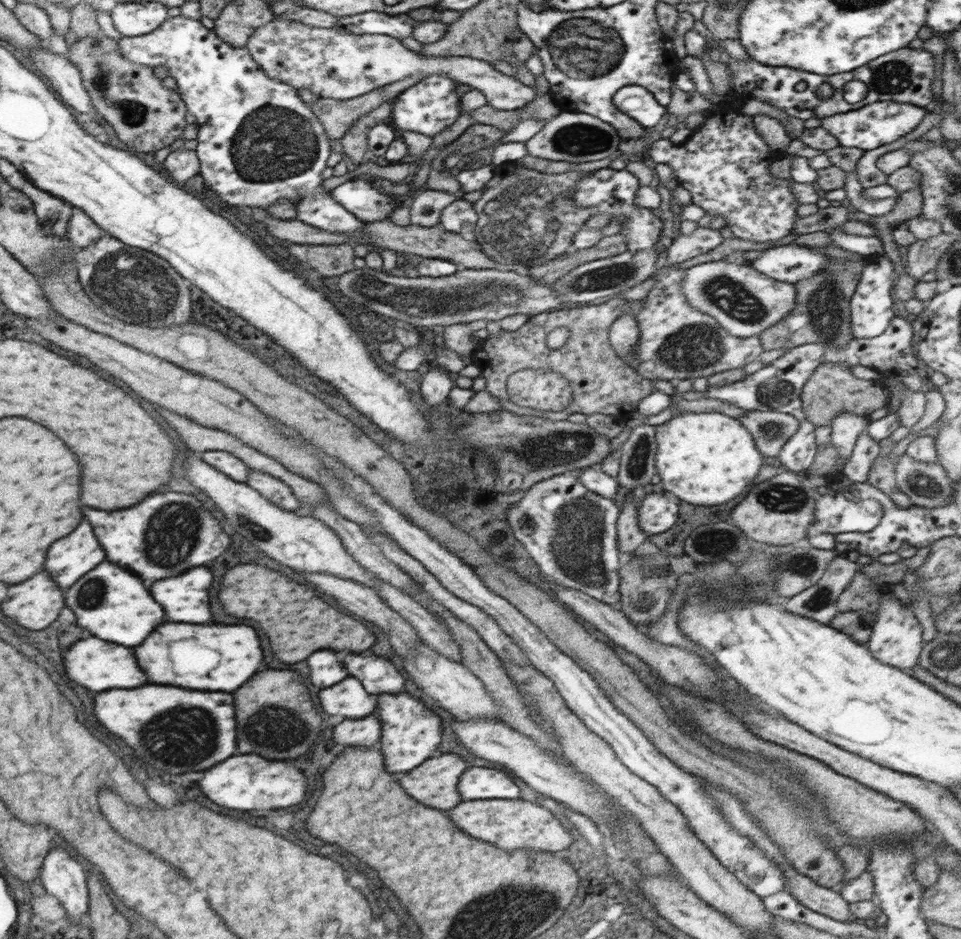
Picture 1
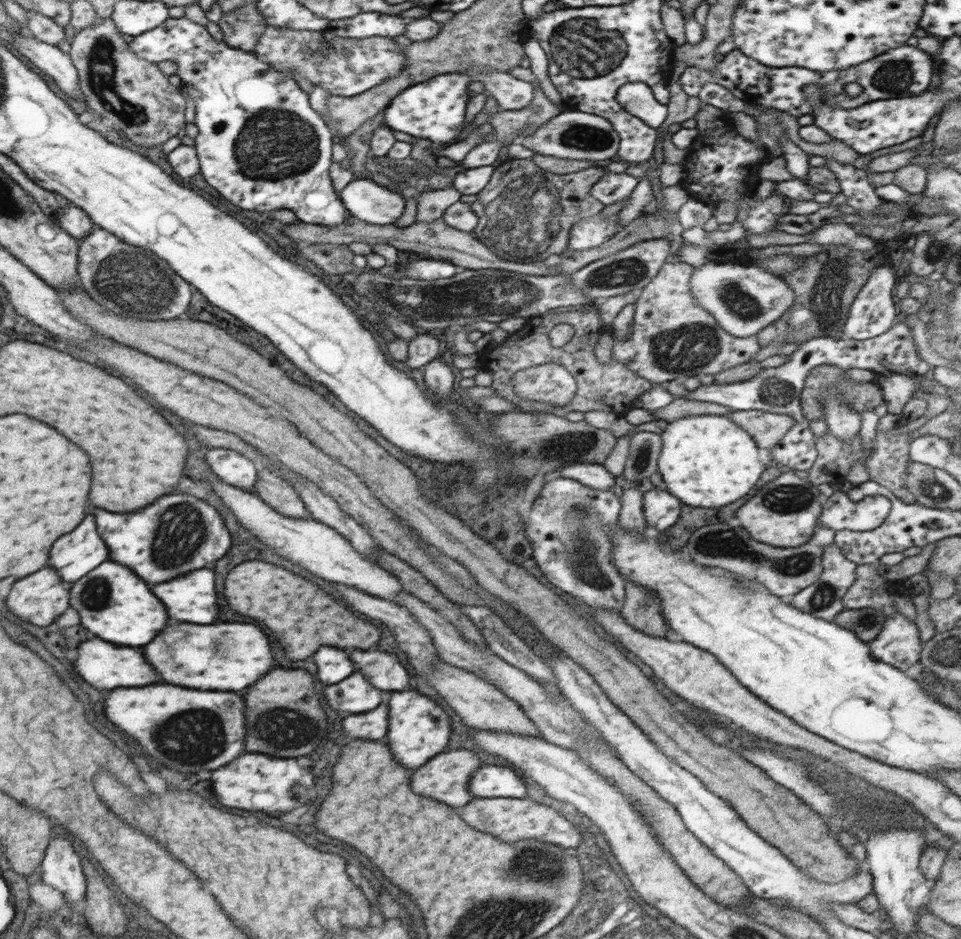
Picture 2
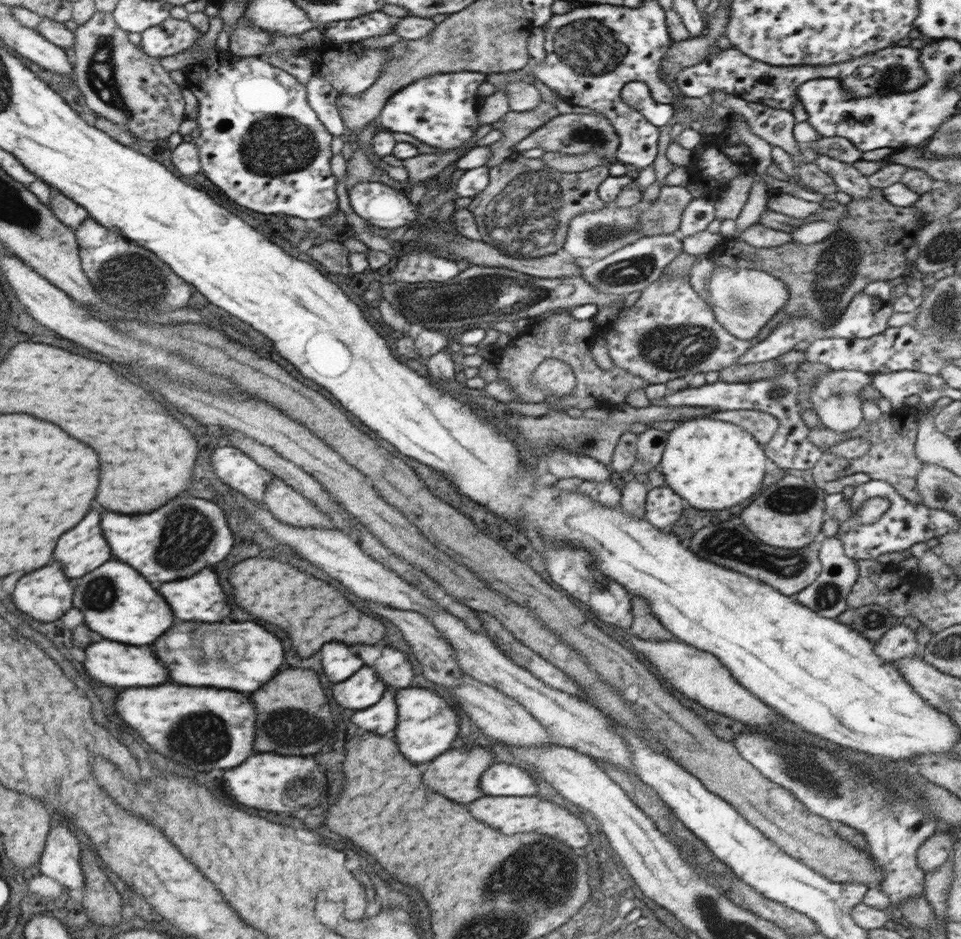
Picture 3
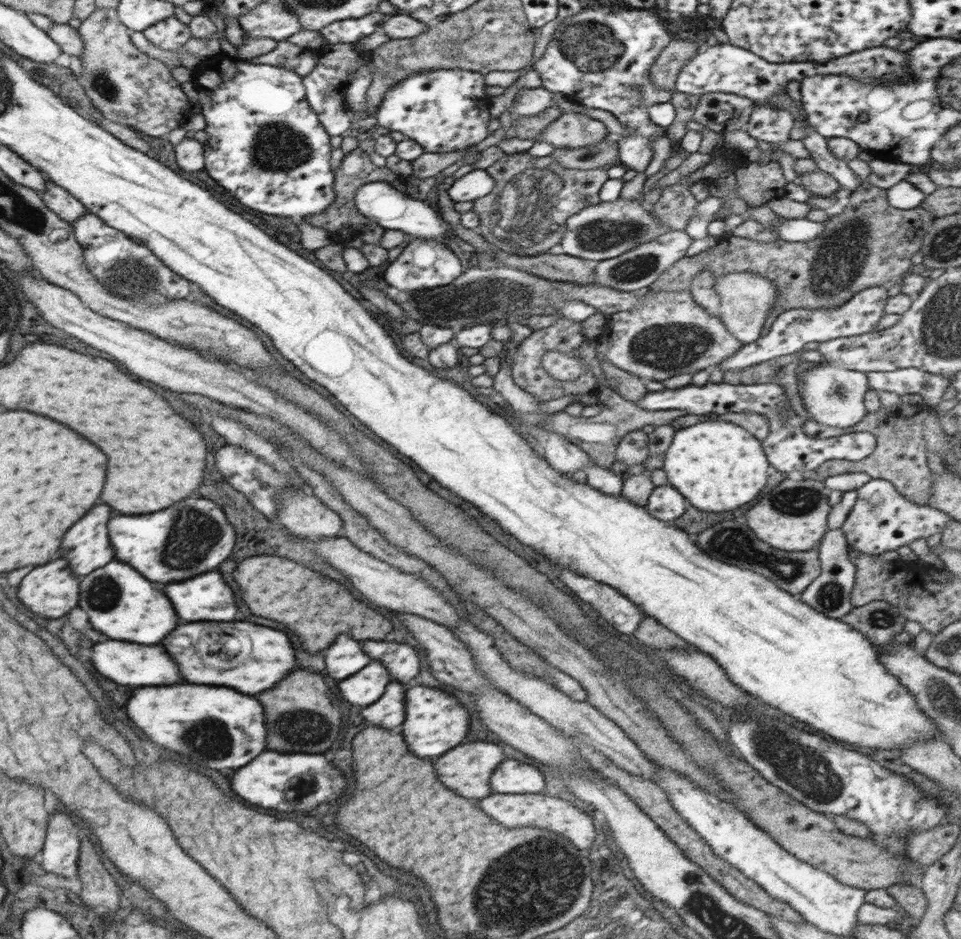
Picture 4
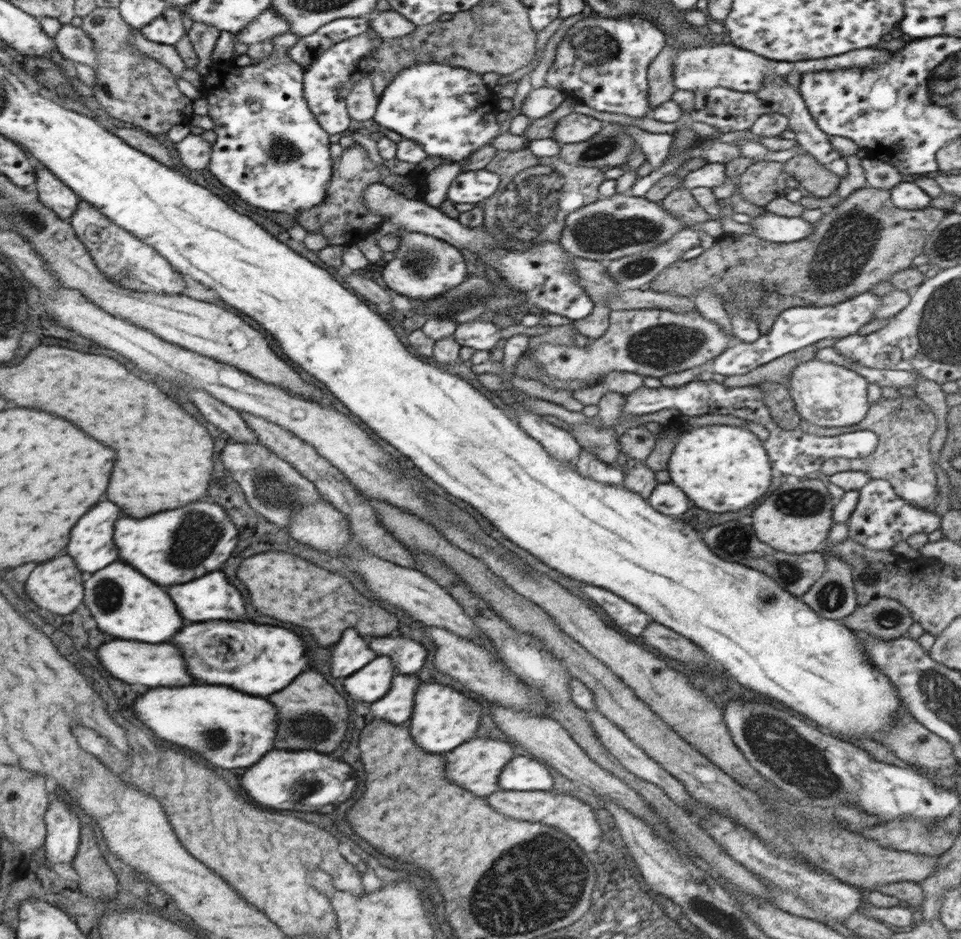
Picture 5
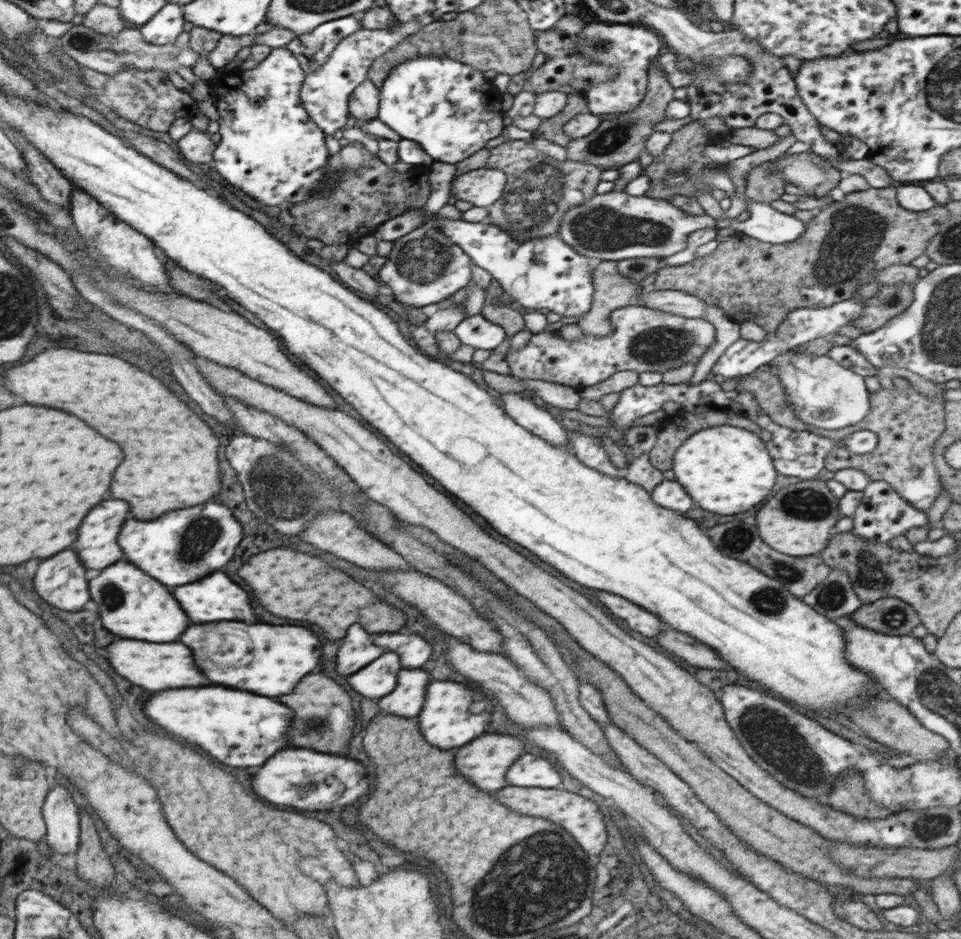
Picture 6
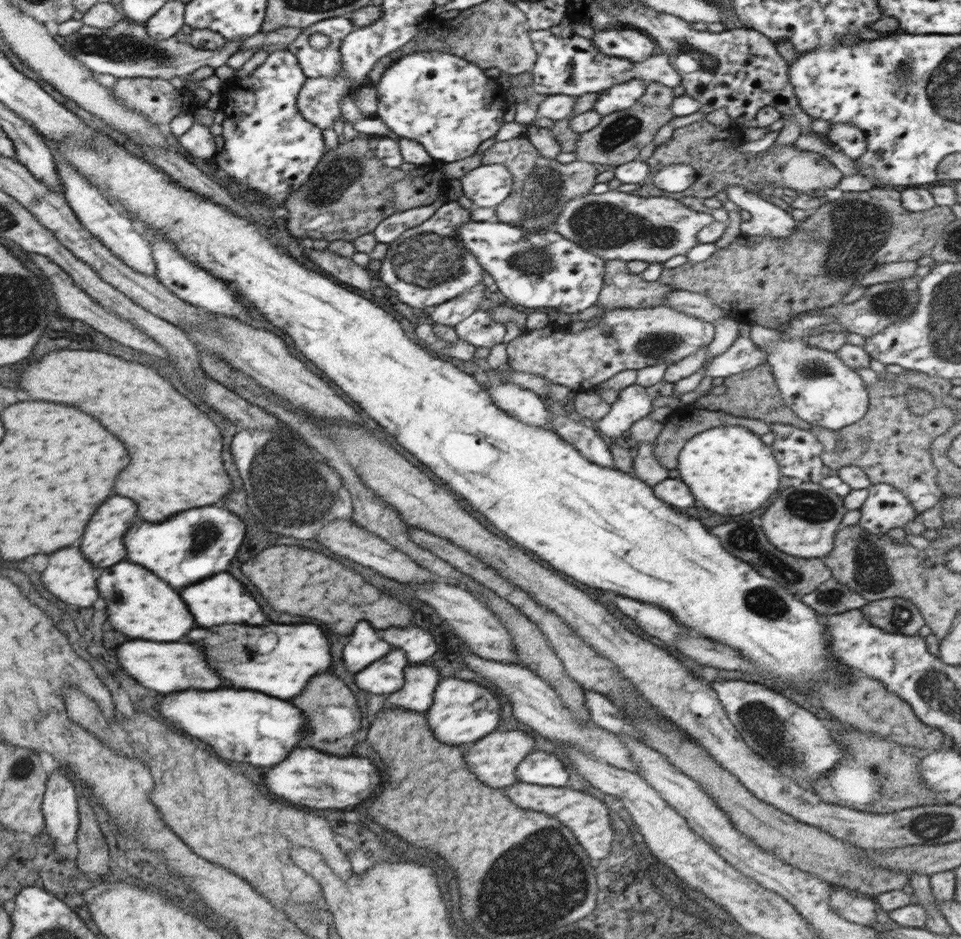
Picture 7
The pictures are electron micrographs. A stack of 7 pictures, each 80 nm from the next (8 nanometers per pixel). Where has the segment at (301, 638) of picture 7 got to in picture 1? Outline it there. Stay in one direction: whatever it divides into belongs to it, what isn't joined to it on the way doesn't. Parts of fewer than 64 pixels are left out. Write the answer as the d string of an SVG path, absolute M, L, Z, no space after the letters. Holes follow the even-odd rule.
M164 624L144 646L136 646L134 650L136 658L140 658L140 666L144 666L144 674L148 674L148 682L192 690L232 692L264 666L258 634L250 626Z

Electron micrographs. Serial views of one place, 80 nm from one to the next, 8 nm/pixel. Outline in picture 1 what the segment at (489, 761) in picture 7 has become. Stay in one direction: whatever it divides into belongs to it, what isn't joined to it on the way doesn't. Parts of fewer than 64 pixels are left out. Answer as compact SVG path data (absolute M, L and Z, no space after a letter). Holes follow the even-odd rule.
M440 754L432 756L420 764L416 770L404 774L400 778L400 786L418 802L438 808L438 810L450 810L462 798L458 798L456 784L460 774L470 767L456 754Z

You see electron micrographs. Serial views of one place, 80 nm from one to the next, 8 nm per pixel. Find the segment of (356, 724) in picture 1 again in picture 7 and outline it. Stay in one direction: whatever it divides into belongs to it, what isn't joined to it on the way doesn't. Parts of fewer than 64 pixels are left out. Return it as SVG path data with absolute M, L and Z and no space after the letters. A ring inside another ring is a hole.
M417 663L404 669L405 686L388 696L387 708L398 707L425 713L432 701L436 686L442 680L435 666Z

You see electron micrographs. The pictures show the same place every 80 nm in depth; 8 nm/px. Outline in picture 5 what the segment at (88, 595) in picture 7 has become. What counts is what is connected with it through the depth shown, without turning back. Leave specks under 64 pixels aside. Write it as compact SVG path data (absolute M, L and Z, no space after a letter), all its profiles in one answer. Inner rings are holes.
M60 556L36 566L24 586L30 600L52 614L70 614L84 598L82 570L70 556Z

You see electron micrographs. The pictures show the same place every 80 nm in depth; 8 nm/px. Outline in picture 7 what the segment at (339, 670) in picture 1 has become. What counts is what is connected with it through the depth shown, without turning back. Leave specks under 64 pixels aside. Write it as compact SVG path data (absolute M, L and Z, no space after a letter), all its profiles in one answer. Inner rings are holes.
M368 622L356 624L350 642L342 650L342 660L348 672L358 672L394 649L394 646L376 634L378 632Z

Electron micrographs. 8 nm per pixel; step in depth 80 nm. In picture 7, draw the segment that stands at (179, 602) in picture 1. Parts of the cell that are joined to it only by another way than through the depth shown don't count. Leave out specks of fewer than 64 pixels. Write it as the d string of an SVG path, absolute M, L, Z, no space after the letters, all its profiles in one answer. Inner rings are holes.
M228 572L214 574L206 580L198 582L196 586L184 588L180 594L184 594L184 602L188 602L188 610L192 610L192 614L196 614L196 622L200 626L212 628L212 626L218 626L218 624L248 624L248 626L268 624L268 618L262 614L260 604Z

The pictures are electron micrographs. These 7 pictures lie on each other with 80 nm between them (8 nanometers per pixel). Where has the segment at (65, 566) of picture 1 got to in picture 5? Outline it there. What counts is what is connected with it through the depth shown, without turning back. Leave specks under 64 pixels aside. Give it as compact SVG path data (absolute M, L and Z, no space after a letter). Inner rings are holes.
M100 502L80 518L80 526L72 530L72 542L68 544L68 554L76 558L80 570L95 573L120 560L112 542L114 520L120 514L116 504Z

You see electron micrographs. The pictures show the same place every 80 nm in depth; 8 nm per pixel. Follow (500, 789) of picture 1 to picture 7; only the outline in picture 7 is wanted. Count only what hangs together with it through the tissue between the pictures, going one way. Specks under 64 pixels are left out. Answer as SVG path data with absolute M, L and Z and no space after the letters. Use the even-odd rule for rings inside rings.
M535 751L520 762L515 775L517 782L556 787L564 787L570 776L568 768L556 756Z

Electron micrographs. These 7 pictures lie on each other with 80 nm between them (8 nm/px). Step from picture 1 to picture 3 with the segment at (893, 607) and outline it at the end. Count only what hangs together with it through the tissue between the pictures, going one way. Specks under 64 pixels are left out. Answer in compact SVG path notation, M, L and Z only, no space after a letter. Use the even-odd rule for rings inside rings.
M904 623L893 626L885 632L879 642L876 642L875 653L884 661L893 663L896 667L897 660L906 658L907 656L919 656L921 653L921 646L916 641L915 631L906 626Z

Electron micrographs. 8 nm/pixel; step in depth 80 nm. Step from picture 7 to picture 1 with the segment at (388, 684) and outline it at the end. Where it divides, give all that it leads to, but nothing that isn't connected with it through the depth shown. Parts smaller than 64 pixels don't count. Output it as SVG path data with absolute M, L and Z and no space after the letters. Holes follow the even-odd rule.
M346 678L318 694L322 710L330 716L360 719L375 713L378 696L366 694L356 678Z

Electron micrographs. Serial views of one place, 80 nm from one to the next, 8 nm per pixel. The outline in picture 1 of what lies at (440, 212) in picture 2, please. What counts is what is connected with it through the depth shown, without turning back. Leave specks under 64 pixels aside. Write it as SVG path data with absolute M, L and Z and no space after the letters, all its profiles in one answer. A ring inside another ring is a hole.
M422 187L414 194L410 207L410 223L420 227L440 225L440 216L446 206L450 206L457 196Z

